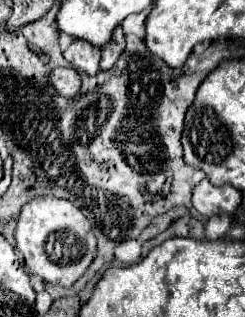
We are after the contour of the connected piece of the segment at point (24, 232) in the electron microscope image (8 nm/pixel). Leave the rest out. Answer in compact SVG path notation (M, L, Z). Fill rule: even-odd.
M38 196L20 212L16 248L24 254L30 274L40 276L48 284L72 286L88 270L96 256L96 236L92 234L90 222L72 202L54 196Z

